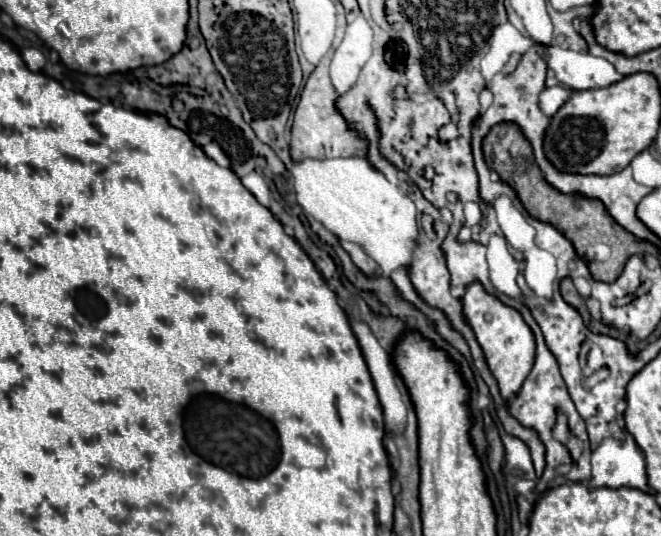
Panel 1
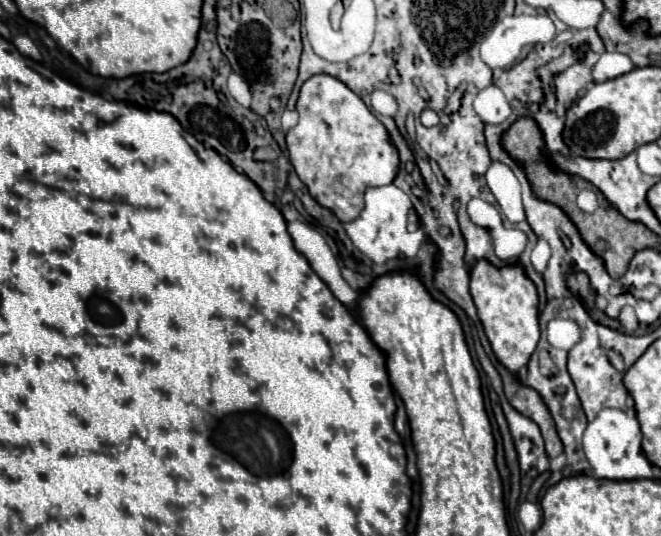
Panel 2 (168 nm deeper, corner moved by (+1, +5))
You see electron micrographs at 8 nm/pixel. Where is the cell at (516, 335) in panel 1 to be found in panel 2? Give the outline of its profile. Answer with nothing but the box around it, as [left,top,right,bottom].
[469,261,539,373]

